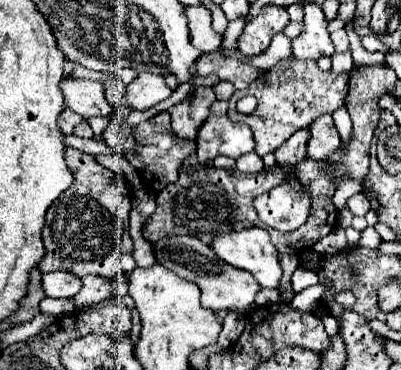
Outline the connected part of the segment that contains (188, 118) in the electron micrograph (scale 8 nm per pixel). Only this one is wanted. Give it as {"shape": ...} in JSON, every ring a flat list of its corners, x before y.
{"shape":[[197,87,193,101,177,103,175,107,171,107,169,113,171,113,173,133,181,139,195,141,201,123,205,123,205,119,209,117,209,107,213,101,215,101,213,89]]}

